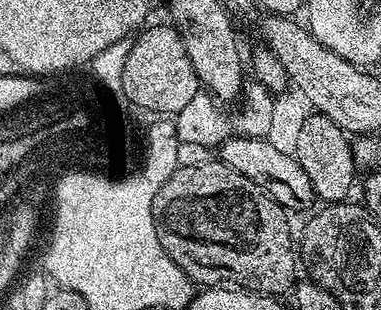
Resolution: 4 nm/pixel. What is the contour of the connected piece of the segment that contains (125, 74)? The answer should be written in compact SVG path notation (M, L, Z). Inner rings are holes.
M145 26L131 40L132 48L120 74L123 98L128 98L134 106L144 111L153 111L156 117L175 117L202 91L200 79L194 73L194 65L190 65L190 57L186 49L182 49L184 42L178 41L179 31L175 26L167 26Z

